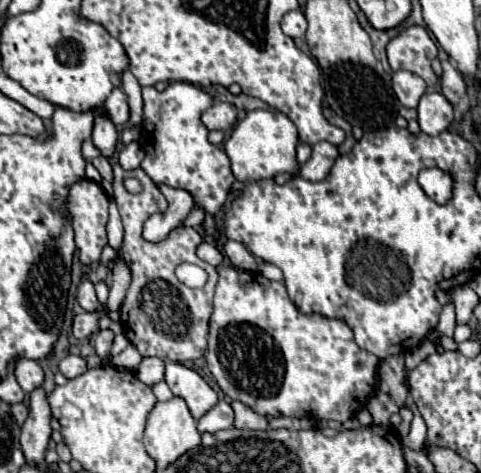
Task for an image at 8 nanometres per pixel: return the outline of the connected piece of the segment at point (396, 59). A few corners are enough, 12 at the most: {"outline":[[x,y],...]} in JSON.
{"outline":[[421,26],[387,46],[393,70],[409,70],[435,86],[437,46]]}

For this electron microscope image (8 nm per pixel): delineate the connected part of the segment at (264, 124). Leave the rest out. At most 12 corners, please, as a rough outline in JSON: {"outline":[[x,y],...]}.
{"outline":[[251,110],[223,148],[235,180],[297,174],[295,124]]}

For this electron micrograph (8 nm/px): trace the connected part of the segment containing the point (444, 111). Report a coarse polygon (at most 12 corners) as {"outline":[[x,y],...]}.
{"outline":[[425,92],[417,122],[429,136],[447,130],[453,106],[441,92]]}

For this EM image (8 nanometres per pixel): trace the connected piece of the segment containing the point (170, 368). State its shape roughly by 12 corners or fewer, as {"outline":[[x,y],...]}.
{"outline":[[165,360],[165,382],[195,420],[217,394],[195,370]]}

